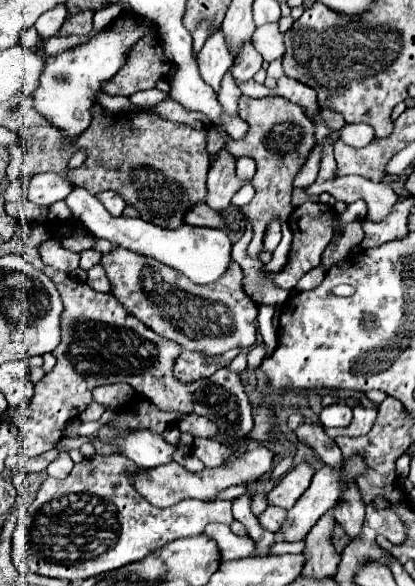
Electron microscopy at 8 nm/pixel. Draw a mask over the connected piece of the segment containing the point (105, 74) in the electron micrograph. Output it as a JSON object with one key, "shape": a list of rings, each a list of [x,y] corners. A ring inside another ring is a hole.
{"shape":[[[140,18],[136,30],[116,34],[112,30],[106,30],[98,36],[92,36],[86,44],[58,54],[56,58],[44,56],[46,68],[40,76],[40,88],[34,92],[36,110],[74,140],[90,124],[90,108],[96,104],[96,94],[102,88],[100,84],[104,80],[110,80],[122,68],[132,44],[144,34],[150,34],[150,20]]]}

